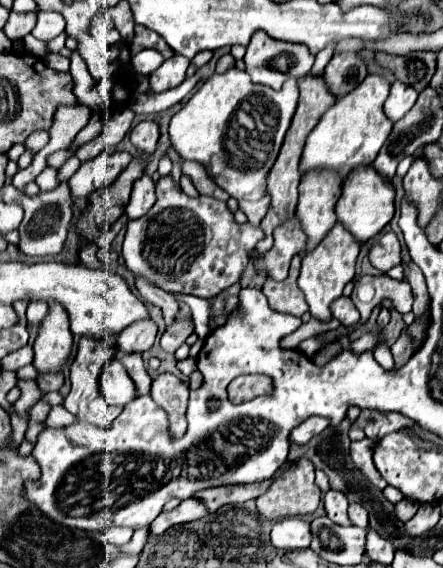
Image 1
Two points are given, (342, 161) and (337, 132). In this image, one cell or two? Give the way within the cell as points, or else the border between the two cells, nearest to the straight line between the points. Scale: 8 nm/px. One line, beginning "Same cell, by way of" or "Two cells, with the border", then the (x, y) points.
Same cell, by way of (341, 147)

